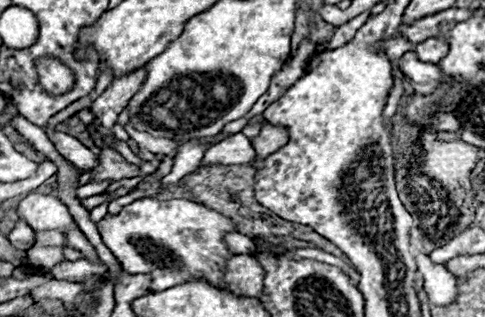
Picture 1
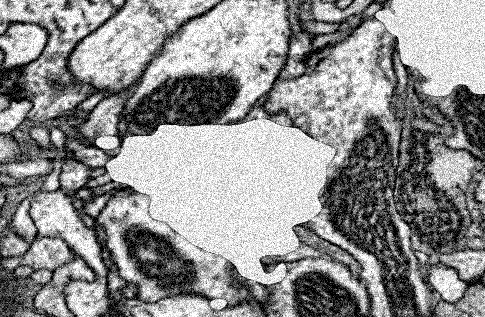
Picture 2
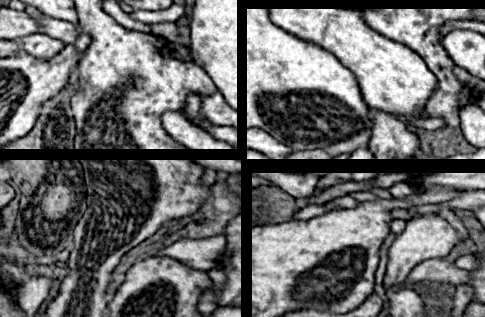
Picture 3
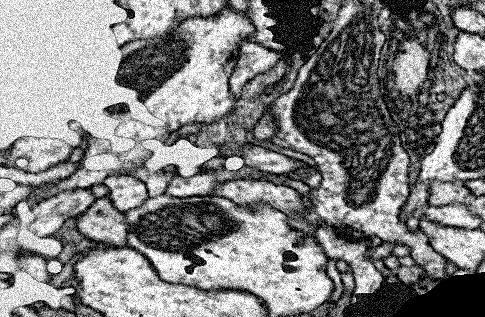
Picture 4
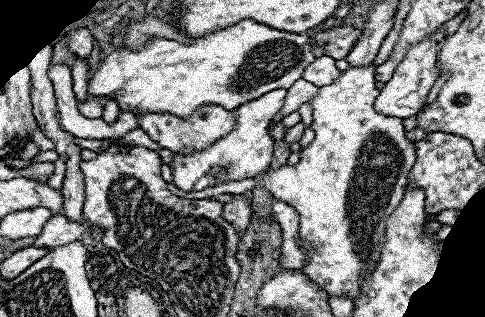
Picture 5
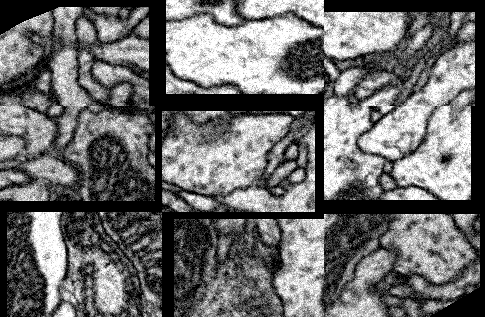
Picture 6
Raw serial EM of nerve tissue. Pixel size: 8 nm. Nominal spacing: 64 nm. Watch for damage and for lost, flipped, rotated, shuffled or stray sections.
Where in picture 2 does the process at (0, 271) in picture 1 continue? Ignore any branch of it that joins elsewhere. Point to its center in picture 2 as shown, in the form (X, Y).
(44, 253)

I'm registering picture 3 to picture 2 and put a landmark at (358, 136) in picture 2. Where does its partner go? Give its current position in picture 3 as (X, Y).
(118, 121)

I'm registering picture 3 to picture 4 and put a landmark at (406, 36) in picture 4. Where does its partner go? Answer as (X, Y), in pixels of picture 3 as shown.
(54, 226)

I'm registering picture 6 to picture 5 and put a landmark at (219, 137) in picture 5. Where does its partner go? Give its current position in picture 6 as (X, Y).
(218, 145)

